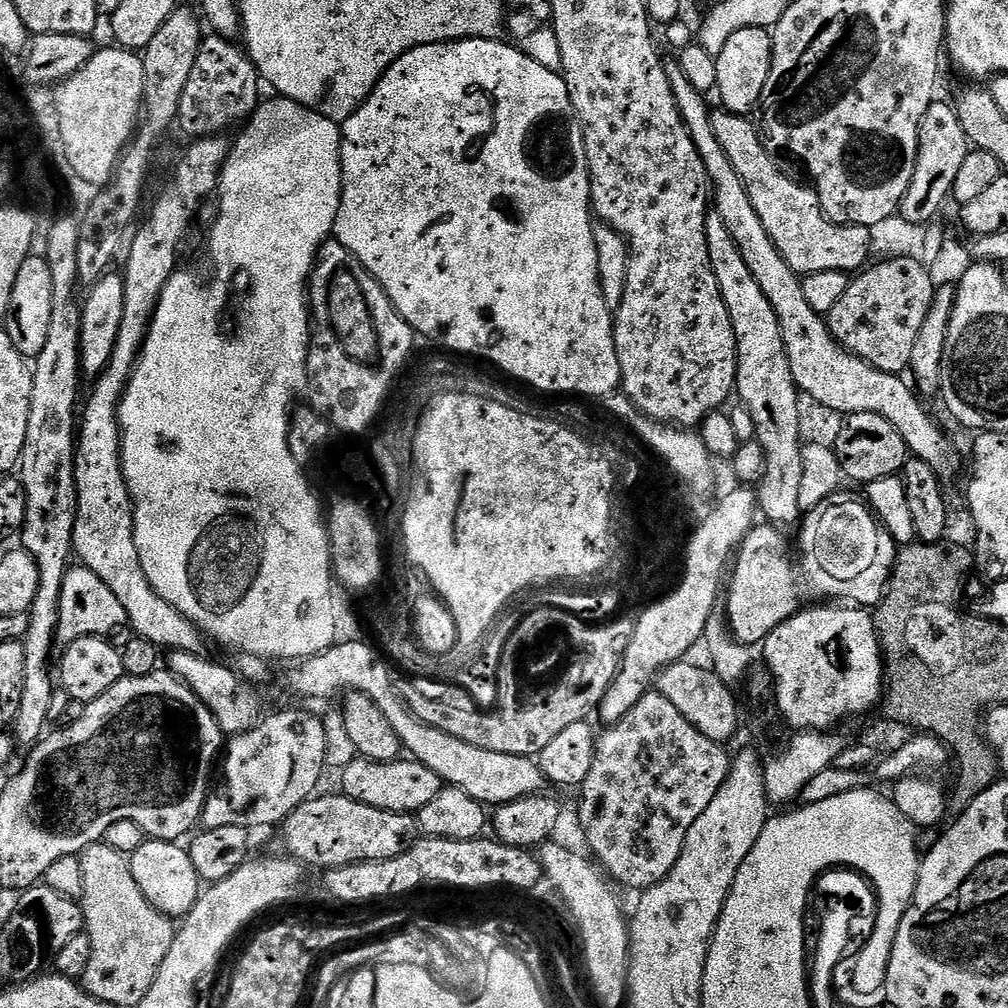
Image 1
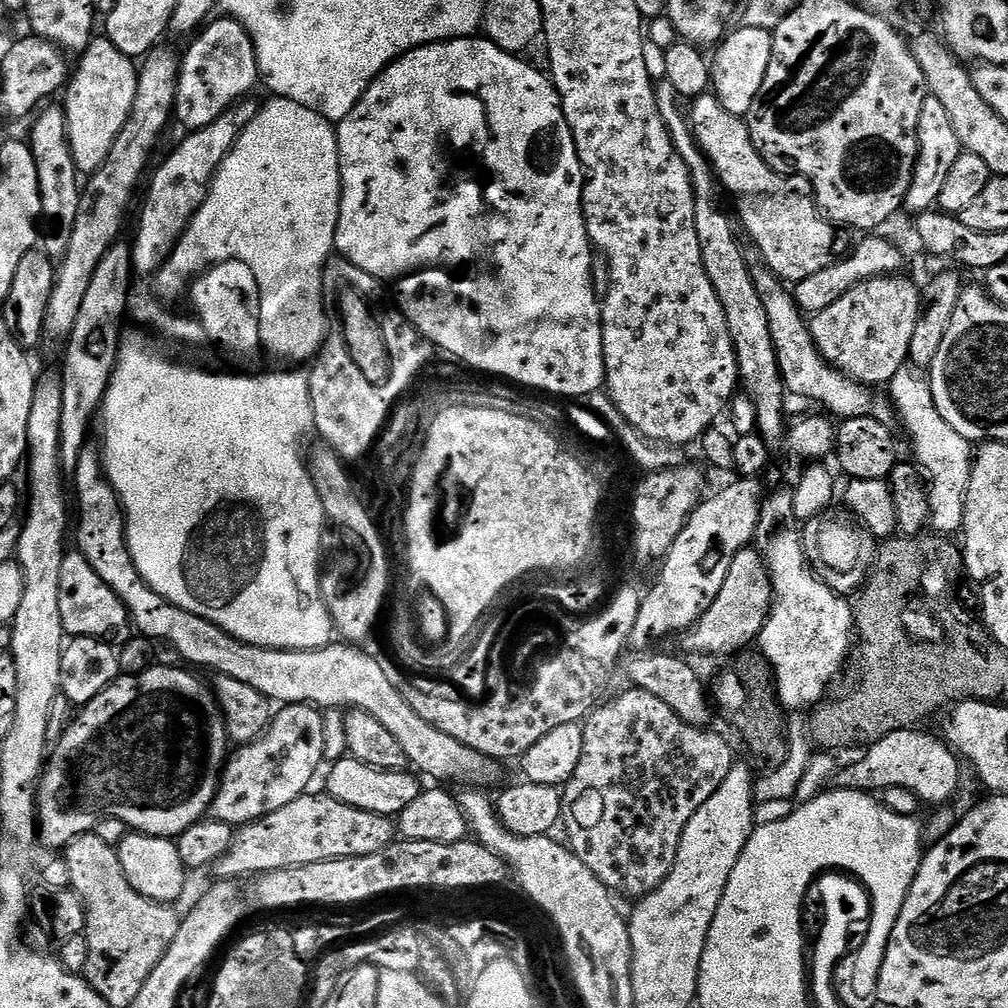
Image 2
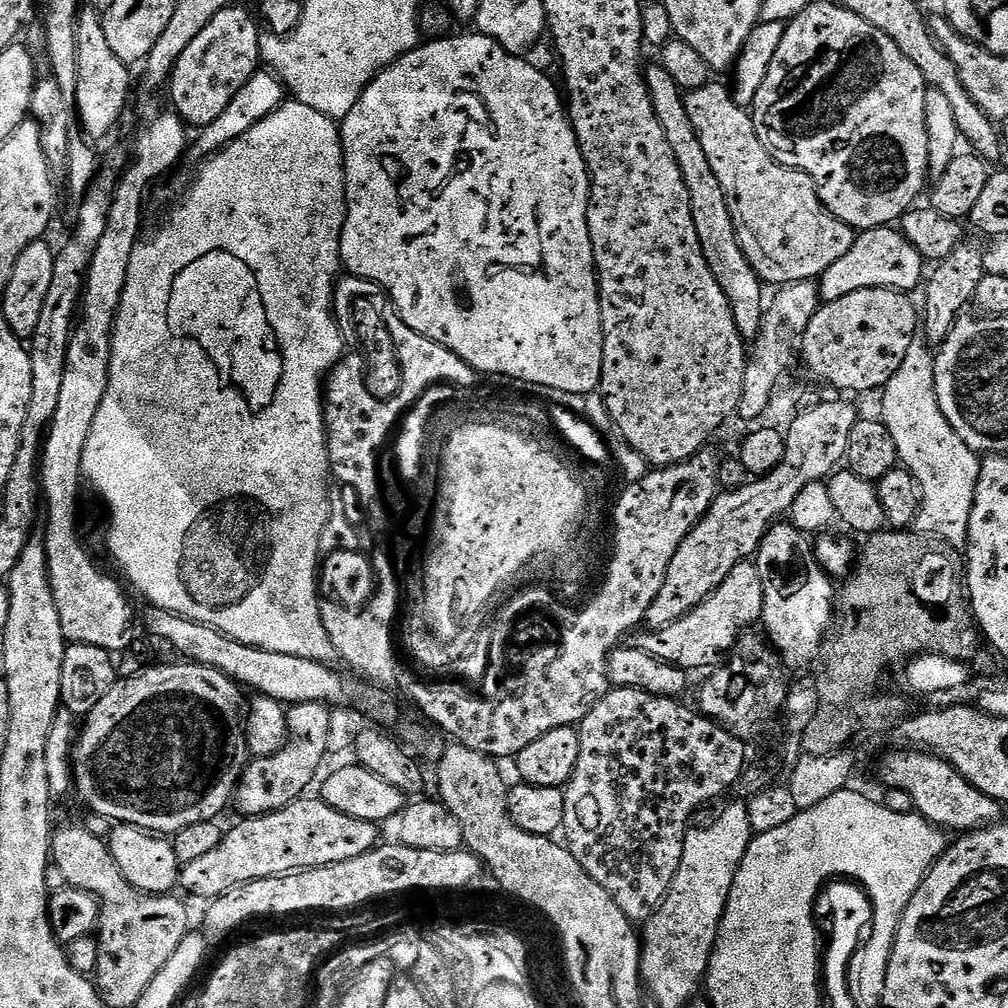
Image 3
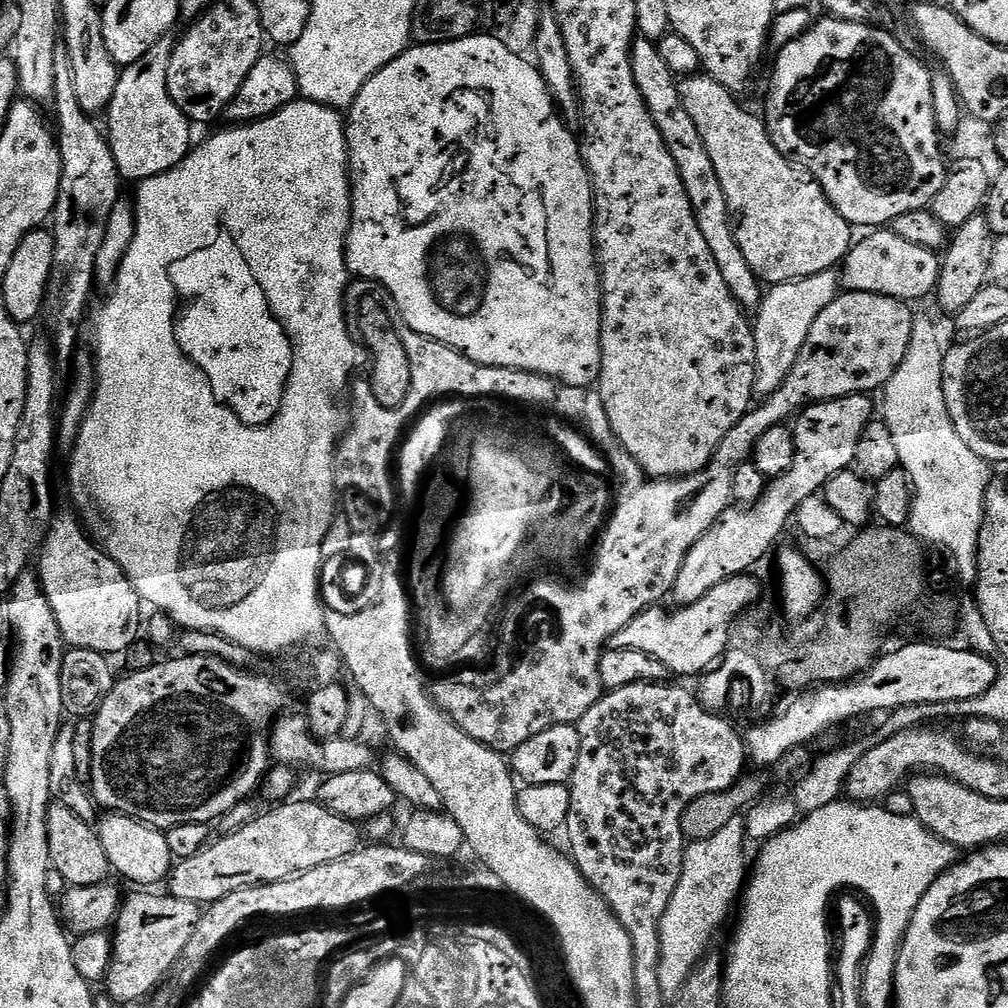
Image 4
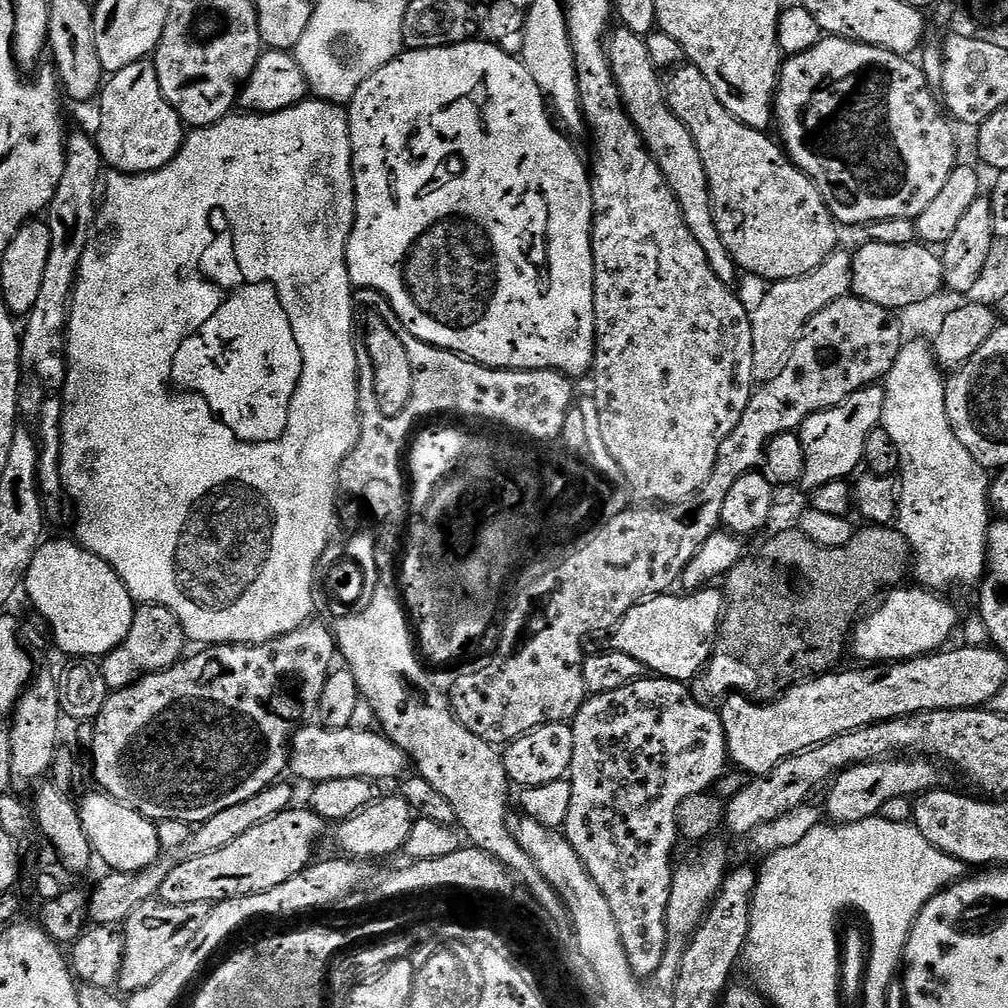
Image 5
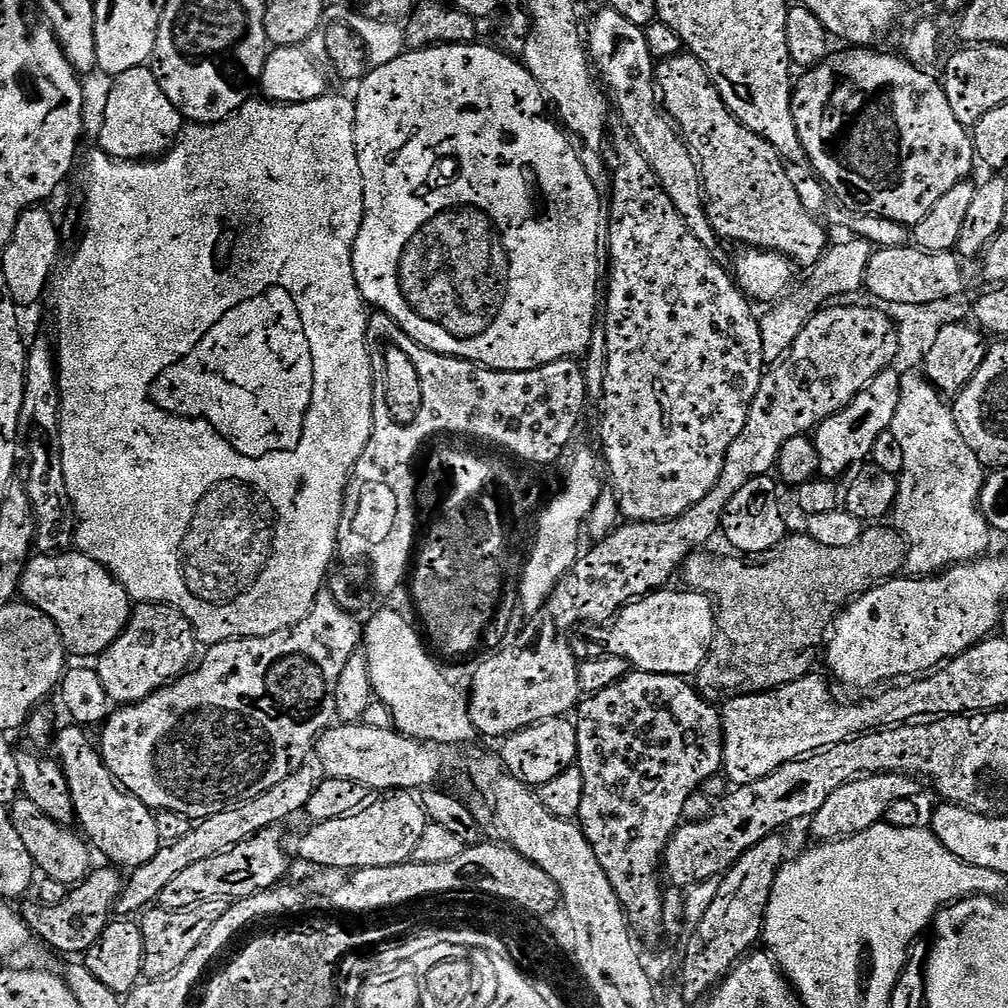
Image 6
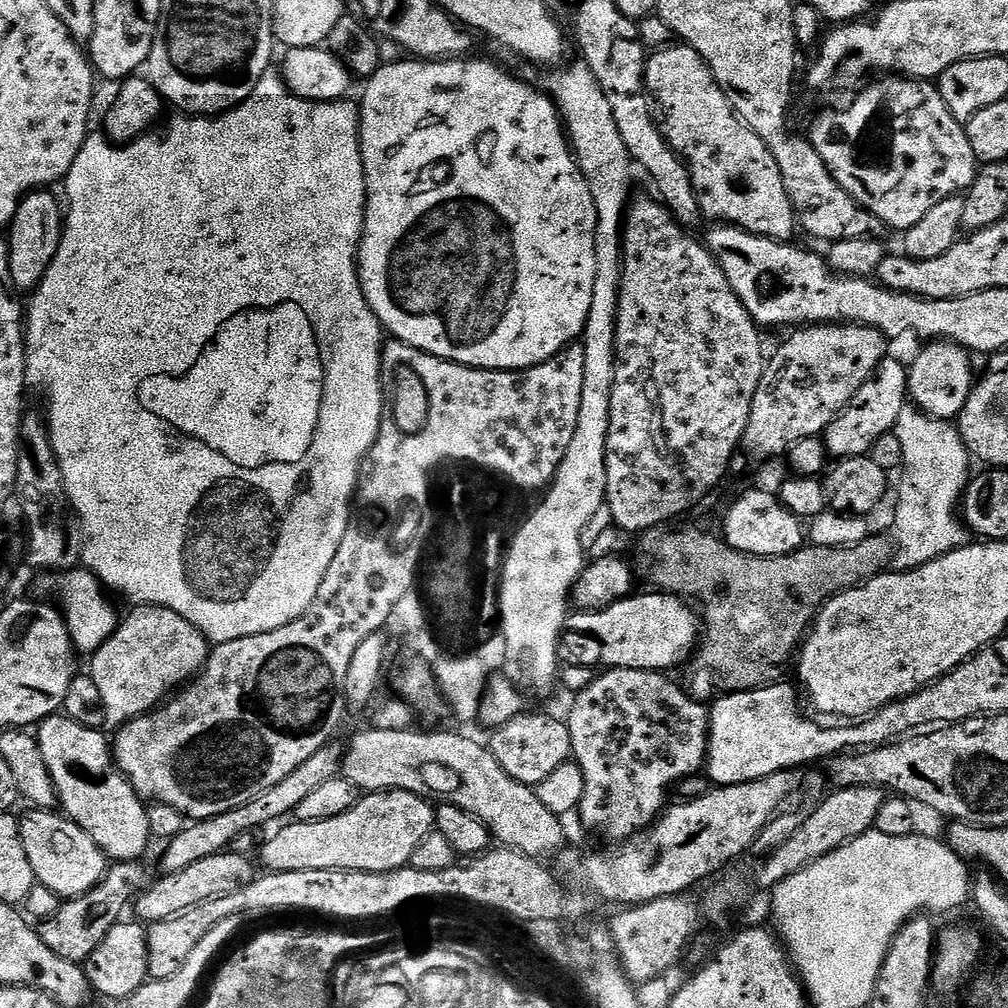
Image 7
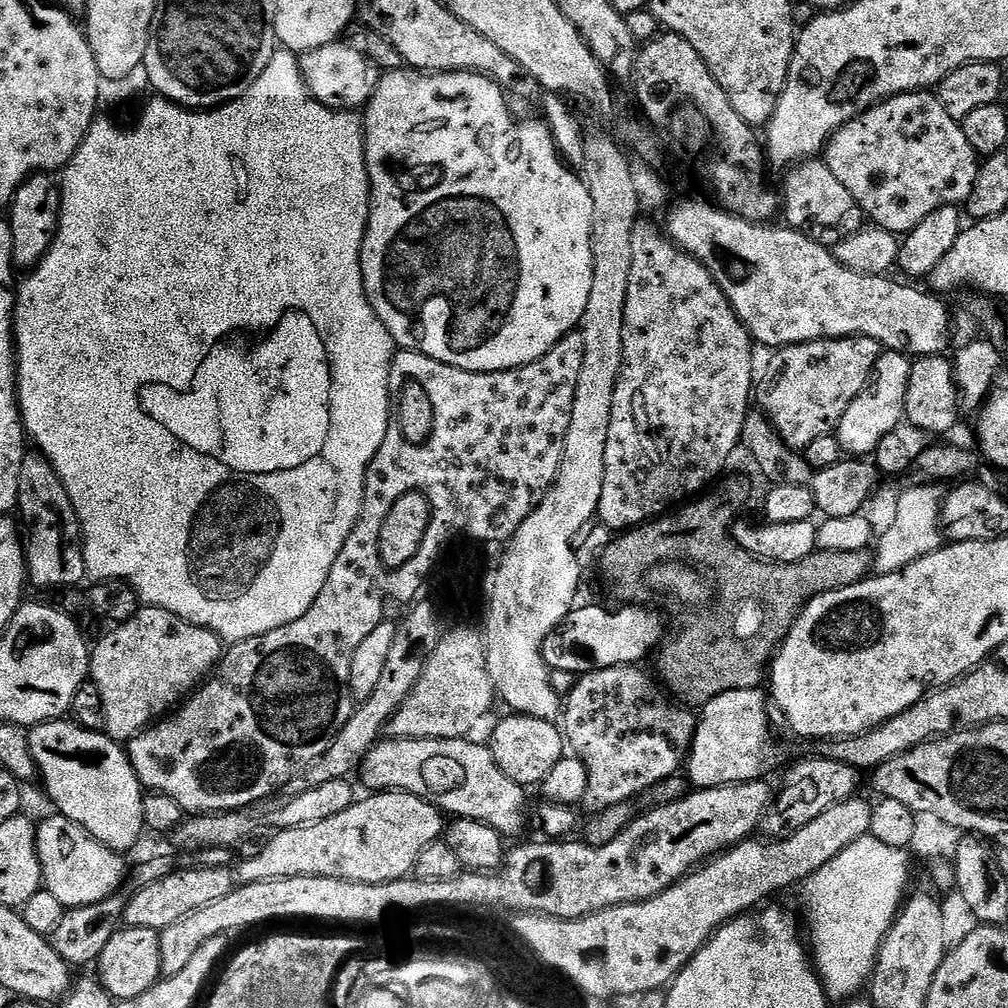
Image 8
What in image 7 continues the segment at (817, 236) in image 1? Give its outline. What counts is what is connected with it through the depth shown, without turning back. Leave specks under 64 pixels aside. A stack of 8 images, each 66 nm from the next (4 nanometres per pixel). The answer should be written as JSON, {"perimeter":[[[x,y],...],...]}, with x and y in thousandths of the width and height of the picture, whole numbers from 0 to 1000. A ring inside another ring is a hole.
{"perimeter":[[[667,42],[652,48],[639,61],[639,85],[650,106],[659,110],[657,130],[660,139],[683,164],[695,215],[702,217],[703,214],[706,220],[725,222],[727,226],[735,226],[749,234],[785,239],[789,235],[786,233],[792,230],[792,223],[772,161],[756,137],[740,126],[738,120],[726,110],[716,85],[712,85],[698,59],[678,42]]]}

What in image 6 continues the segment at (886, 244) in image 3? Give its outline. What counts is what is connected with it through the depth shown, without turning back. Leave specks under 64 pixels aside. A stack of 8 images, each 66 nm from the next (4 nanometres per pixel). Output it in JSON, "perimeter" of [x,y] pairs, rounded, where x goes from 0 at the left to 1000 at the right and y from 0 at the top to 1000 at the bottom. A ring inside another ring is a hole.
{"perimeter":[[[908,244],[896,246],[869,246],[863,256],[863,264],[859,268],[857,286],[865,294],[877,298],[878,303],[885,301],[905,301],[907,304],[915,304],[932,297],[951,295],[956,286],[956,266],[953,255],[947,249],[942,250],[916,250]]]}

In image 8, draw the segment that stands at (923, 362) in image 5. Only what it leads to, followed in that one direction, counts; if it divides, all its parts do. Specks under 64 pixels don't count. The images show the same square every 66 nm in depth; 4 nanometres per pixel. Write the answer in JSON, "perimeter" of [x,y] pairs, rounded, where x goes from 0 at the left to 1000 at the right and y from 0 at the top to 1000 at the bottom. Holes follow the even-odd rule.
{"perimeter":[[[929,480],[910,481],[892,492],[883,520],[874,534],[872,531],[870,535],[866,551],[866,564],[870,570],[897,564],[909,558],[911,554],[918,553],[923,548],[929,548],[934,543],[933,504],[936,487]]]}

